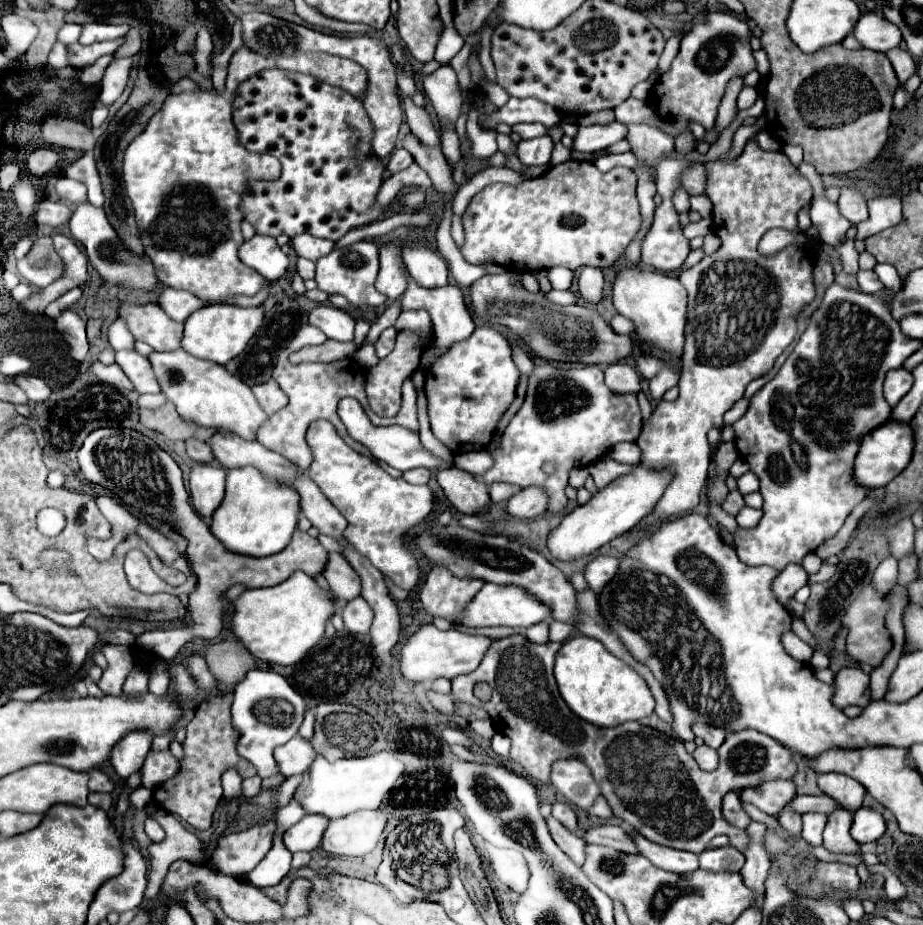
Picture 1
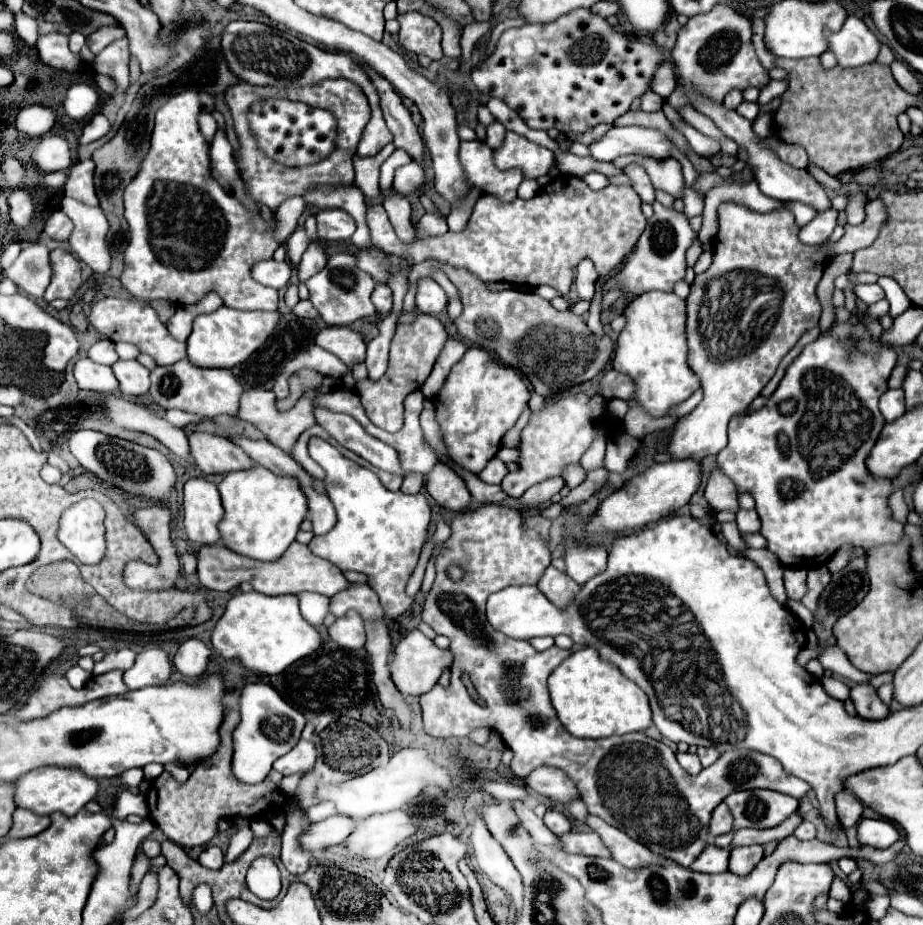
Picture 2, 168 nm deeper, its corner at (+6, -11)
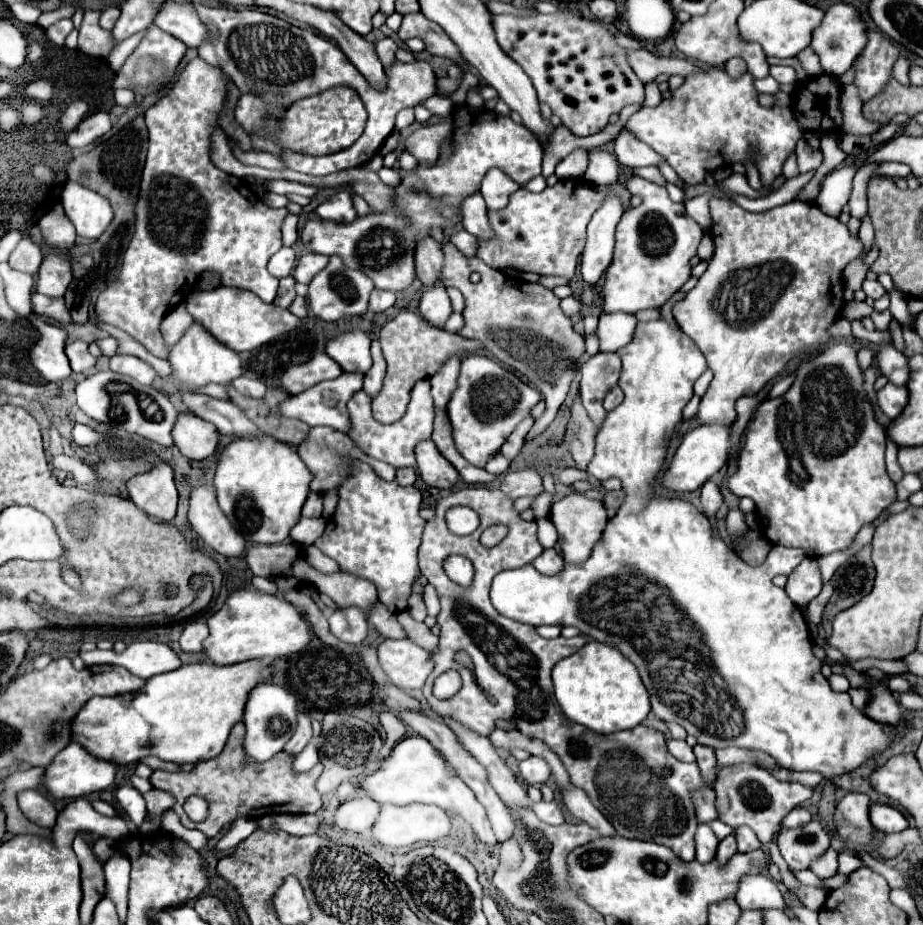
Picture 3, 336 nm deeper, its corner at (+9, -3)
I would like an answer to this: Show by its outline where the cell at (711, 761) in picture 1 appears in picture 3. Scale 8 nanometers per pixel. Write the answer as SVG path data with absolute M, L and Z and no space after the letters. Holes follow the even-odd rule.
M670 739L668 741L668 751L680 759L680 761L694 761L694 753L692 753L692 747L688 747L686 741L676 741L676 739Z

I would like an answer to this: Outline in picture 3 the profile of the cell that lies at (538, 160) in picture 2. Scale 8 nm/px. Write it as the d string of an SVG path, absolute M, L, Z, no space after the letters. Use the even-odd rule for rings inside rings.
M470 105L454 107L452 121L454 121L454 133L452 133L452 141L450 141L450 145L452 145L450 157L446 157L446 159L440 157L434 163L420 161L414 171L400 169L400 185L394 187L394 195L392 195L394 209L392 211L356 217L352 223L336 223L336 221L312 217L304 223L302 231L300 231L300 239L302 239L304 247L318 255L326 255L326 257L336 255L344 261L346 267L358 269L364 275L370 275L376 289L398 293L398 291L404 291L406 287L410 287L412 281L416 279L414 253L416 253L418 241L424 237L430 237L430 229L434 229L434 227L448 231L448 229L454 229L458 223L462 223L462 215L460 215L462 201L468 195L480 191L480 183L490 169L496 167L496 169L504 171L518 185L526 185L530 179L534 179L542 173L544 151L542 151L538 139L534 139L534 135L530 135L530 131L526 131L524 125L514 123L510 117L498 115L496 111L492 111L488 107L470 107Z

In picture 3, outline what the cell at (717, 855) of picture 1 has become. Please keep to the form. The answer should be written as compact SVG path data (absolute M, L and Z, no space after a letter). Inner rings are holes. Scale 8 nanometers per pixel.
M704 823L698 825L696 829L696 835L694 835L694 841L696 841L696 859L700 863L710 863L716 855L716 847L718 847L718 837L712 833L712 829Z

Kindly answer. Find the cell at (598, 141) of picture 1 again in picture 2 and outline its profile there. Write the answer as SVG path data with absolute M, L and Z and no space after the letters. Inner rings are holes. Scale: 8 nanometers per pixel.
M611 127L601 139L589 145L591 157L597 161L613 161L615 157L645 151L651 157L665 159L671 153L671 143L655 129L645 127Z

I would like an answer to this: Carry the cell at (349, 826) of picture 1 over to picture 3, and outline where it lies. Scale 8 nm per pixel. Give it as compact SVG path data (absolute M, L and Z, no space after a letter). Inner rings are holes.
M412 803L412 805L384 805L378 821L372 827L372 837L388 847L406 847L414 843L436 843L450 833L448 815L436 805Z

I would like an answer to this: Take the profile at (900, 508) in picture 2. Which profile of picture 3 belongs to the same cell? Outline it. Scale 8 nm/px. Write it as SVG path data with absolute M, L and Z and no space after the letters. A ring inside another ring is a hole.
M888 441L888 449L886 449L886 467L888 467L888 475L890 479L894 479L894 483L898 483L902 479L902 469L896 461L896 453L898 453L898 445L894 445L894 441Z

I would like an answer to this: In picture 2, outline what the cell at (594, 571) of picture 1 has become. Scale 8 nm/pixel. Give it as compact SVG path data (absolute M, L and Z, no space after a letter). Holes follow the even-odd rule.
M573 541L565 545L567 545L567 551L565 551L567 575L575 583L585 585L591 577L607 569L607 551L603 547L589 547Z

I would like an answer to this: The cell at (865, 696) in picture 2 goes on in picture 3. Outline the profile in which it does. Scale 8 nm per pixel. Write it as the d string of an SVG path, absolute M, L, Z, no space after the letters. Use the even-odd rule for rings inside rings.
M878 685L870 705L866 707L866 715L882 725L894 725L896 727L896 725L904 723L904 713L900 709L900 703L882 685Z

